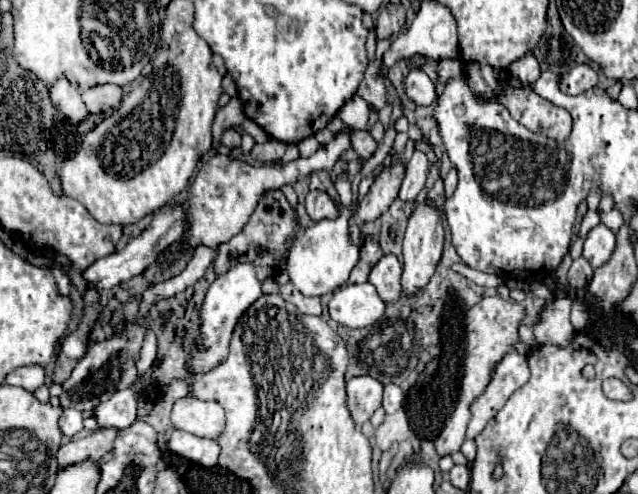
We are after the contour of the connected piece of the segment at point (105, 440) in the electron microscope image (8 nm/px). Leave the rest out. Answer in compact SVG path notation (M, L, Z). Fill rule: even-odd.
M102 428L102 430L96 430L92 436L88 434L76 440L74 444L64 442L56 454L60 468L70 466L74 462L82 462L86 458L98 462L106 452L112 450L116 436L118 436L118 428Z

